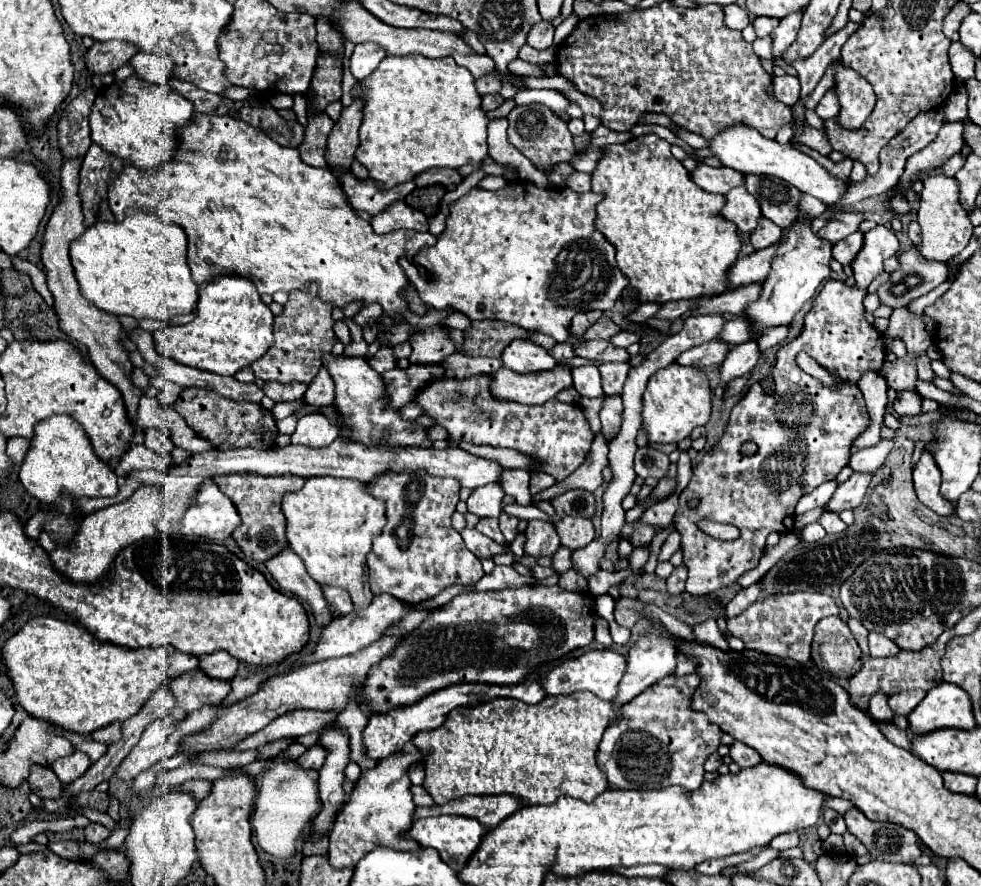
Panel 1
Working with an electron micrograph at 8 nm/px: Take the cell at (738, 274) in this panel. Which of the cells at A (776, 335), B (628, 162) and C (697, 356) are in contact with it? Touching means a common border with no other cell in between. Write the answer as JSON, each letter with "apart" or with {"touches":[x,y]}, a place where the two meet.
{"A":"apart","B":{"touches":[728,274]},"C":"apart"}

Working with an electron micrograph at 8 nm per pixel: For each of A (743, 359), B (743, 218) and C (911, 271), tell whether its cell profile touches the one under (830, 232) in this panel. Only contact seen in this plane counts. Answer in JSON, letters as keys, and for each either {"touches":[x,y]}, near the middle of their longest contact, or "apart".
{"A":"apart","B":"apart","C":"apart"}

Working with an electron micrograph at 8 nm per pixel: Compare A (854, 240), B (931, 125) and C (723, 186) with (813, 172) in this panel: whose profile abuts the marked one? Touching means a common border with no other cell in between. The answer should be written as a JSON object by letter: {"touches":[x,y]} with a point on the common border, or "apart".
{"A":"apart","B":{"touches":[842,194]},"C":{"touches":[733,169]}}

